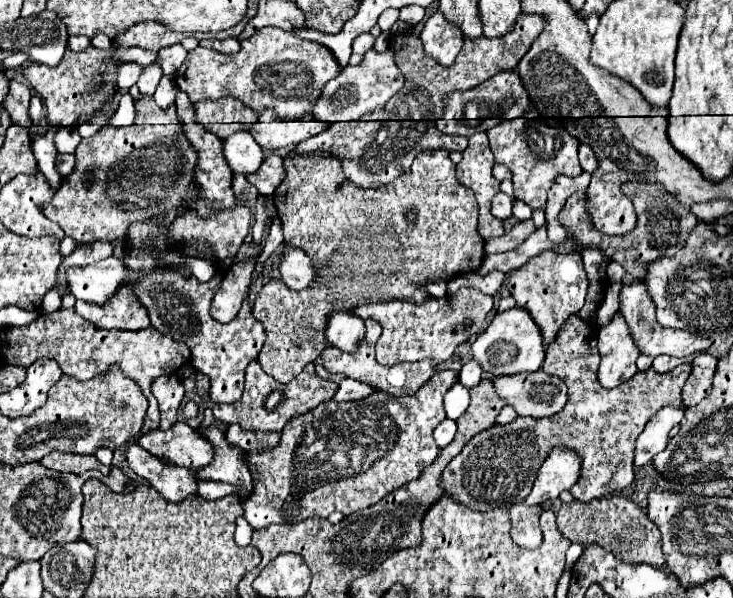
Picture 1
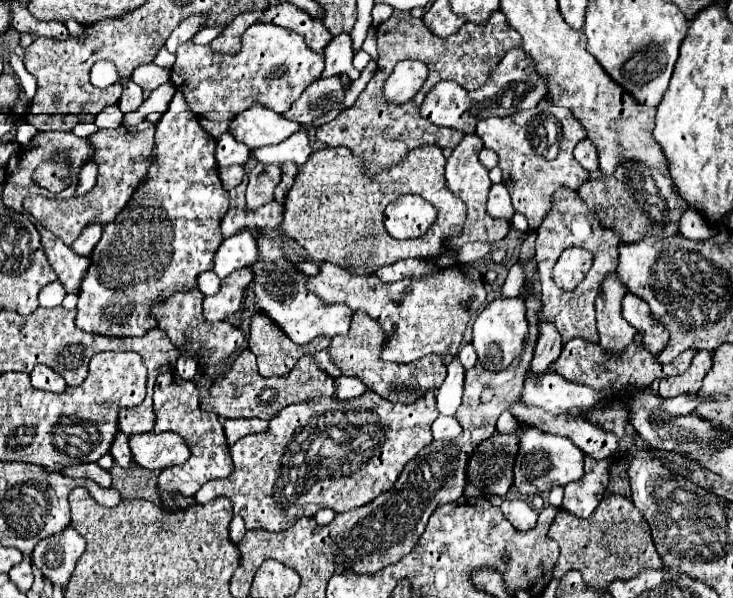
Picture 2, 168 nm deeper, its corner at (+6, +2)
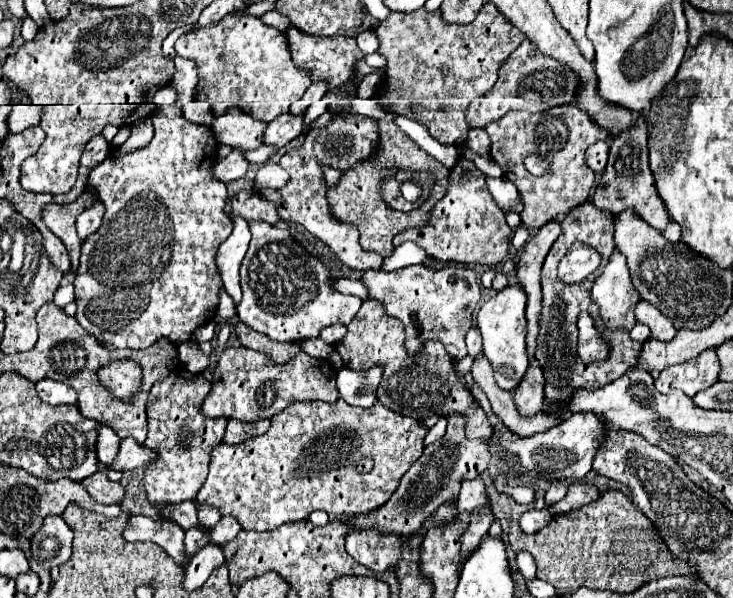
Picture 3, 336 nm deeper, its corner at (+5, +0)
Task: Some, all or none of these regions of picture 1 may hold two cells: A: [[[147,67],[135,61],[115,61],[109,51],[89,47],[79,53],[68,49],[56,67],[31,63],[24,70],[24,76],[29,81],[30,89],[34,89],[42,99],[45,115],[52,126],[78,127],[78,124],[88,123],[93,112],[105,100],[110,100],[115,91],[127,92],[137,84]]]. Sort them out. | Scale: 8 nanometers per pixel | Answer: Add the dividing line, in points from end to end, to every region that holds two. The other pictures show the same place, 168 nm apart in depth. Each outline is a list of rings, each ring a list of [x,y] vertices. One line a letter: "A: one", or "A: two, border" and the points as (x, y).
A: two, border (116, 61), (114, 65), (115, 85), (118, 90)

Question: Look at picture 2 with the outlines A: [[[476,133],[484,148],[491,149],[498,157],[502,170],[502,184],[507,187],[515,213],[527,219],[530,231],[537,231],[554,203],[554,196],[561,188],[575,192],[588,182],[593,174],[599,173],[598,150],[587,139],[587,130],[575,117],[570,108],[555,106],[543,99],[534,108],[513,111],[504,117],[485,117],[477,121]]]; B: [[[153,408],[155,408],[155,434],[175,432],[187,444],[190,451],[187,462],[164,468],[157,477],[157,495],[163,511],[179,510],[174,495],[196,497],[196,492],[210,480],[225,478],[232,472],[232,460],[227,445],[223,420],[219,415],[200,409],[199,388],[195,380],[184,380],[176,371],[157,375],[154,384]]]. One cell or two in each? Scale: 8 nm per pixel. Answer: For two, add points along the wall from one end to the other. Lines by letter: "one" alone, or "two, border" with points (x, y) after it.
A: two, border (586, 139), (582, 139), (573, 148), (573, 156), (591, 175)
B: one

